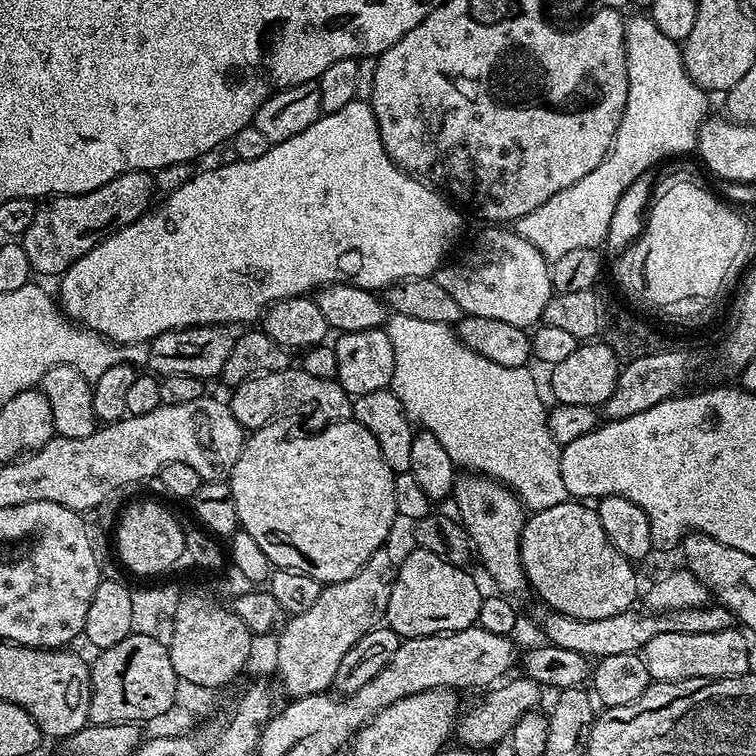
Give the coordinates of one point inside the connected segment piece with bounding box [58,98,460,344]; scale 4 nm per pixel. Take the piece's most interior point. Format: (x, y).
(329, 205)

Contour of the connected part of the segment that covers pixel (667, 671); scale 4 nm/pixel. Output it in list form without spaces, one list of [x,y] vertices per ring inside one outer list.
[[[736,626],[706,634],[667,632],[654,634],[654,638],[646,642],[642,655],[653,681],[678,682],[690,678],[717,680],[727,676],[742,676],[748,672],[748,642],[749,637]]]

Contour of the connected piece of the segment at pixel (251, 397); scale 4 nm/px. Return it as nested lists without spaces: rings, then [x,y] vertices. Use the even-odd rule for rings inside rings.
[[[289,366],[286,370],[278,370],[261,376],[249,376],[231,389],[232,397],[227,397],[228,409],[238,418],[238,422],[245,430],[261,428],[263,424],[271,424],[273,420],[283,417],[283,412],[291,408],[300,408],[303,404],[309,404],[317,408],[328,422],[338,420],[351,420],[353,397],[342,390],[340,381],[327,380],[326,378],[314,378],[314,374],[306,374],[302,366]]]

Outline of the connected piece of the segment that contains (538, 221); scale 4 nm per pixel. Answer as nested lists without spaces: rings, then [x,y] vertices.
[[[636,15],[640,16],[634,17],[633,20],[629,19],[624,29],[624,49],[628,55],[628,97],[622,122],[618,126],[608,156],[601,164],[594,166],[594,170],[590,170],[586,178],[578,178],[574,186],[566,186],[566,190],[542,202],[538,210],[530,210],[530,214],[515,221],[514,231],[522,238],[526,238],[526,242],[534,245],[549,262],[562,258],[562,254],[566,254],[569,250],[599,249],[600,243],[607,238],[608,231],[612,228],[616,207],[619,206],[620,199],[627,194],[628,187],[647,168],[654,167],[659,160],[664,160],[667,156],[676,156],[679,152],[691,153],[696,147],[700,127],[704,125],[709,115],[709,97],[704,89],[698,87],[690,78],[684,65],[681,45],[677,41],[666,38],[666,34],[662,34],[662,30],[658,30],[658,26],[654,26],[654,22],[647,15]]]

